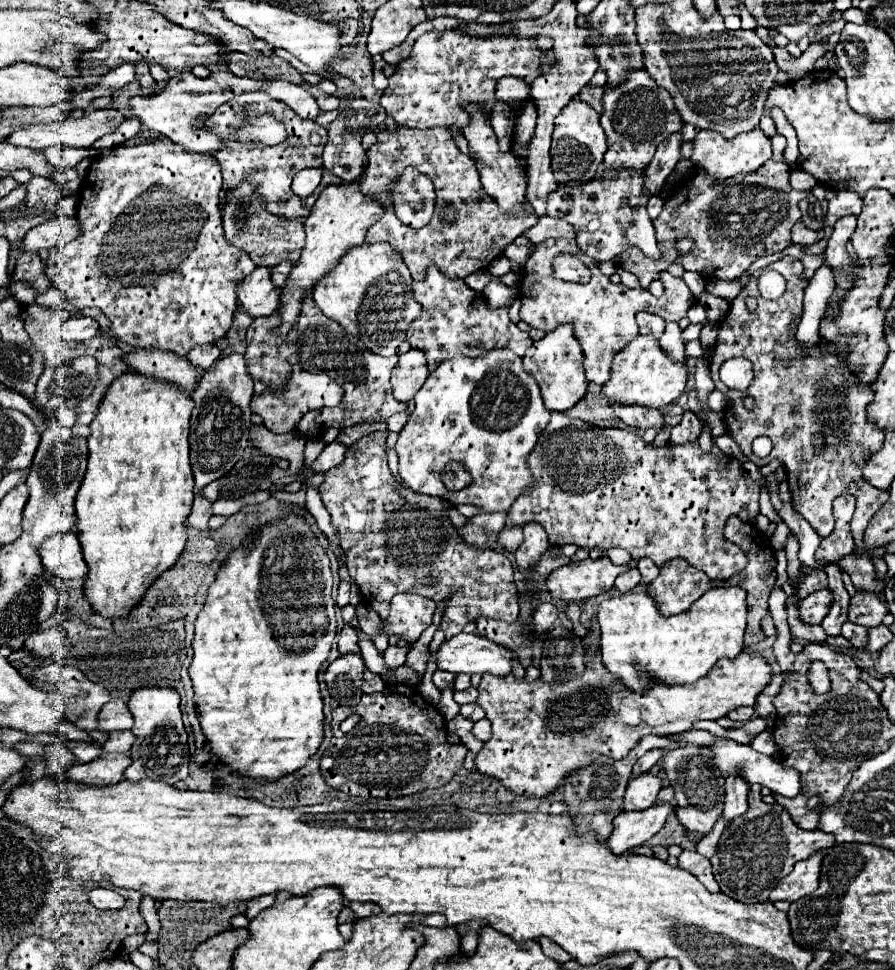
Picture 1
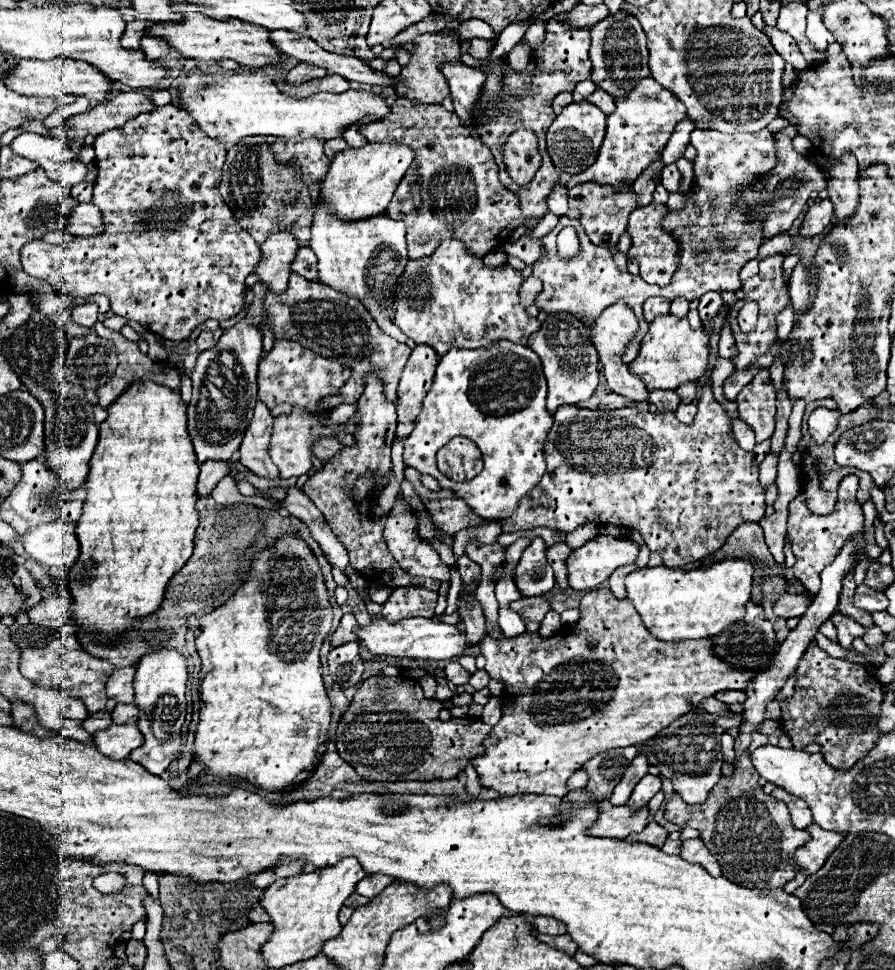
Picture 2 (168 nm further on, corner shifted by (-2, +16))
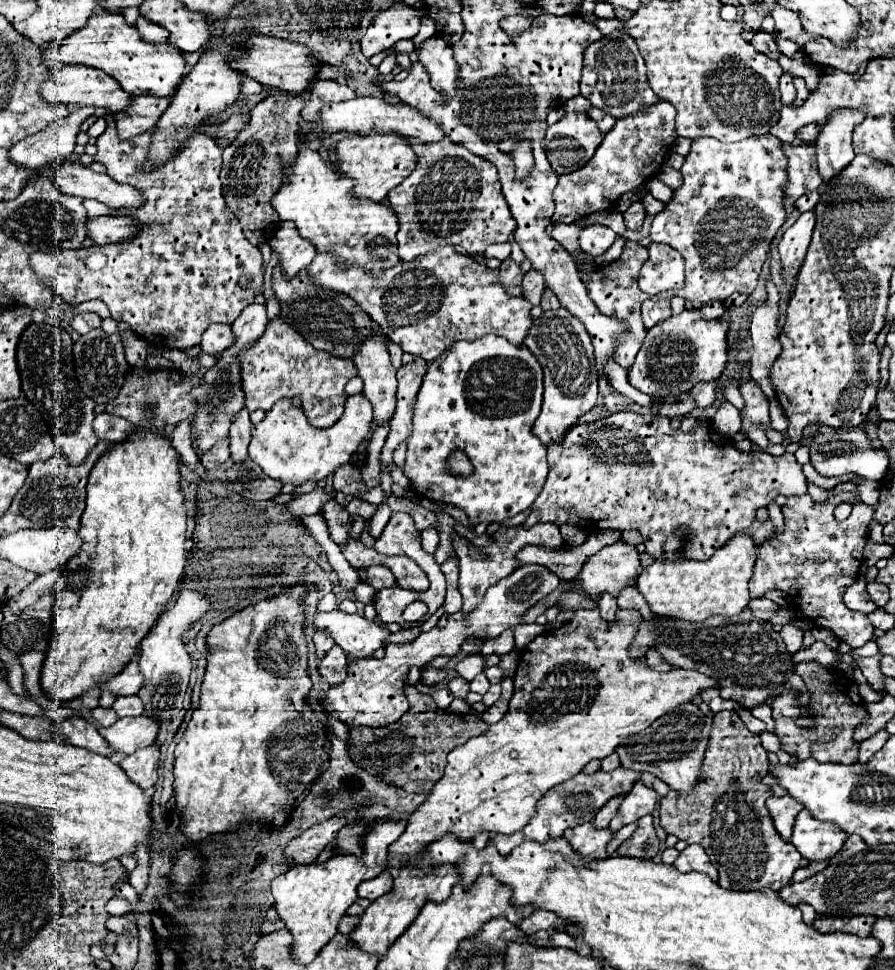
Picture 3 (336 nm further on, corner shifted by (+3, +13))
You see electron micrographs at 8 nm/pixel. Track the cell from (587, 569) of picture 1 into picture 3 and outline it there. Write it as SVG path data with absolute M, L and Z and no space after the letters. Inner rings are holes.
M617 541L589 557L579 573L577 585L591 597L603 595L605 591L613 597L619 597L627 585L635 585L639 567L641 561L637 547Z

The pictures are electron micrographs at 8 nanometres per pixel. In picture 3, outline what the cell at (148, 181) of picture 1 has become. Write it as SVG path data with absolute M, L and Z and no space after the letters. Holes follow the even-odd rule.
M105 113L103 119L107 121L105 133L97 139L97 155L95 161L103 163L107 167L107 175L113 177L117 183L127 183L137 187L147 203L141 209L125 211L125 209L113 209L113 215L133 215L133 219L143 223L143 231L137 239L115 243L115 245L93 245L89 249L79 251L57 251L53 255L49 253L33 253L31 255L31 267L35 269L37 277L43 279L65 303L79 305L89 299L101 299L115 321L129 323L131 331L139 337L145 337L147 343L155 347L167 347L167 349L189 349L201 343L203 331L211 323L233 323L241 311L255 301L259 293L263 293L263 255L261 251L251 245L241 225L237 223L237 217L229 211L223 191L221 191L221 149L217 147L215 139L207 137L205 133L195 133L193 139L189 139L189 147L185 147L175 159L157 171L141 171L139 167L147 161L149 143L153 131L147 131L143 135L137 135L133 139L121 141L113 123L113 113ZM91 253L103 253L107 257L107 265L99 271L91 271L87 267L87 257ZM241 275L251 275L255 283L251 283L249 289L241 289L237 285Z

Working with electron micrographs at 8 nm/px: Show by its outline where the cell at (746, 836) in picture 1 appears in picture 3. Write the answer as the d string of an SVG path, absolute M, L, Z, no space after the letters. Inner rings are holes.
M737 709L719 711L713 717L697 785L689 793L671 791L659 803L659 825L665 833L685 843L703 845L719 871L719 885L723 889L755 891L769 887L779 891L791 881L795 869L801 867L801 853L777 835L765 807L771 787L763 785L761 779L767 771L767 751L759 735L743 725Z

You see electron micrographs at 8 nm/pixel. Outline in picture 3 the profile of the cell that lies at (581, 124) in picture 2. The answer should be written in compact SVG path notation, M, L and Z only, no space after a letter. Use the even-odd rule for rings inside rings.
M565 113L561 121L547 129L543 141L547 159L557 175L577 171L593 157L603 133L587 113Z

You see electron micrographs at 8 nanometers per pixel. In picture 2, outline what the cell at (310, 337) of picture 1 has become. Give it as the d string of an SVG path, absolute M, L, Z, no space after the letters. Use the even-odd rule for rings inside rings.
M292 274L286 292L282 292L280 296L266 294L264 298L264 318L260 322L260 330L266 330L266 328L272 330L276 340L286 338L286 340L300 342L304 348L312 350L314 354L330 356L350 366L352 378L340 388L340 392L336 392L334 396L326 396L320 402L322 410L330 410L340 404L356 404L364 392L366 376L370 374L376 374L382 380L386 400L390 402L398 400L396 388L398 388L402 368L410 356L410 348L386 336L374 324L372 316L356 298L348 298L338 292L338 302L336 302L332 288L314 280L306 280L298 274Z

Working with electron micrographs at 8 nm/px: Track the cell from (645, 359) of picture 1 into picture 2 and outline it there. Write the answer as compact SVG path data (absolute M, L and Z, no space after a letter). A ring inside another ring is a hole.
M672 314L656 316L642 338L638 356L628 364L640 376L648 390L676 390L684 382L698 380L708 366L708 332L704 328L692 330L688 320L678 320Z

